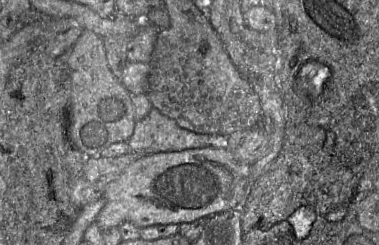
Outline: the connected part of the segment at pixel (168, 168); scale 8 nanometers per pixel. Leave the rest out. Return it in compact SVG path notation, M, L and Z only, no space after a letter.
M223 144L175 152L143 155L131 163L116 179L109 182L103 198L105 204L96 223L104 229L131 223L137 228L182 224L232 209L241 209L249 192L251 165L238 162Z

